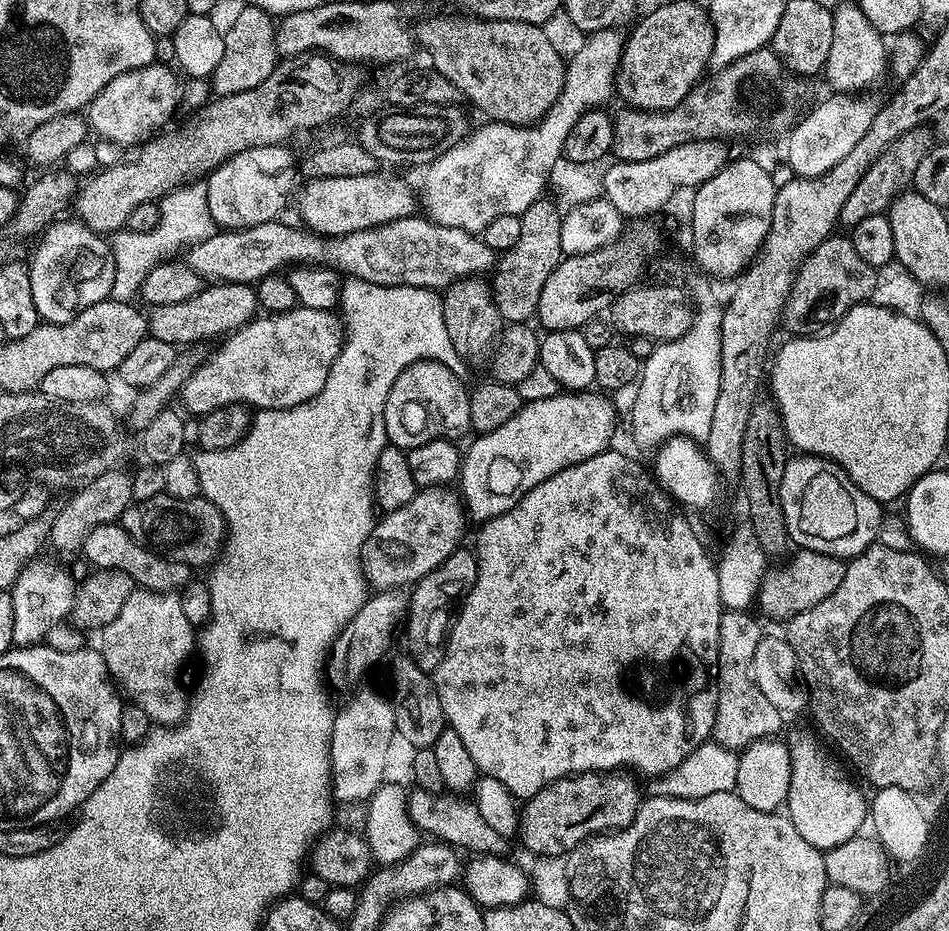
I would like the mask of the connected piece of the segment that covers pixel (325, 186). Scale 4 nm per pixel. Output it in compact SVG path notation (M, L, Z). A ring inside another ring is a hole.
M317 176L307 181L309 184L300 192L300 216L313 232L326 236L345 236L358 230L373 228L398 218L413 215L418 208L418 200L408 189L404 180L394 177L359 176L358 178L322 178Z

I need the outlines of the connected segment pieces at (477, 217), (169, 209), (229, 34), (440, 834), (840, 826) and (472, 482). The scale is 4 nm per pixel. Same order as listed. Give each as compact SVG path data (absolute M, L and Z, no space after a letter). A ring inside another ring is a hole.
M607 28L601 32L593 32L587 37L588 40L576 53L572 60L567 61L564 73L564 89L558 94L558 102L550 106L550 110L534 125L521 126L518 124L497 124L495 122L484 122L481 128L473 127L458 146L446 150L431 164L427 165L424 176L424 193L419 193L418 200L428 219L435 224L461 228L467 232L478 234L498 214L522 215L535 200L545 195L550 184L550 177L554 170L554 162L562 158L566 134L574 130L574 122L582 118L592 108L600 108L614 96L614 85L618 80L620 71L620 59L624 57L625 33L616 28Z
M197 182L175 188L173 192L160 199L158 208L160 217L153 228L148 228L145 232L120 230L111 237L114 254L114 286L111 299L135 301L139 297L142 282L146 282L146 274L150 274L154 266L183 253L194 244L201 244L218 231L218 225L210 214L207 183Z
M245 7L234 26L224 34L222 60L212 72L210 83L216 96L242 94L242 90L254 90L278 67L276 55L276 24L274 17L260 8Z
M419 790L408 792L408 812L410 818L420 829L421 833L439 838L445 844L451 844L461 853L479 854L482 856L507 857L509 837L498 834L482 818L478 806L471 799L461 798L459 795L432 795Z
M796 728L786 737L790 758L786 815L792 821L794 830L798 830L798 834L802 834L802 838L806 838L810 846L827 850L851 840L863 829L860 827L866 824L869 805L866 803L866 796L864 798L860 793L859 786L848 777L849 769L844 769L824 749L825 741L817 736L808 728Z
M564 390L559 396L521 403L510 422L498 430L479 433L468 452L466 448L463 453L458 477L458 491L467 515L476 522L493 520L498 514L513 508L527 492L534 490L534 486L546 482L546 478L605 451L611 445L608 443L616 428L616 408L607 399L611 400L596 390Z

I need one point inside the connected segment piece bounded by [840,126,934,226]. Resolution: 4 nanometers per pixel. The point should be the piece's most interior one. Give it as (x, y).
(891, 173)

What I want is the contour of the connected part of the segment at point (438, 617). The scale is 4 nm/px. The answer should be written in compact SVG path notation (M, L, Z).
M467 547L456 549L442 566L430 570L410 592L408 601L408 619L406 633L408 632L407 655L418 666L418 670L433 673L444 657L444 645L448 643L448 633L454 623L454 613L463 601L466 593L472 589L476 581L476 558Z

